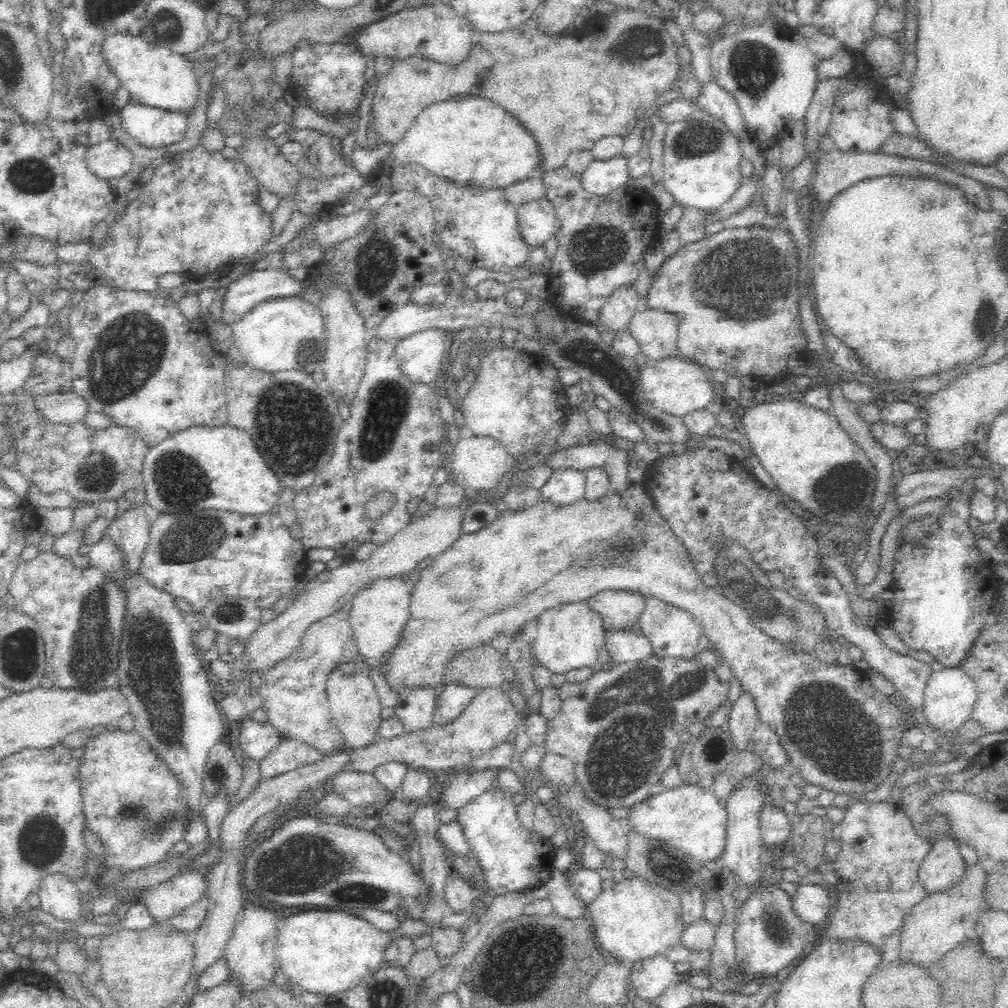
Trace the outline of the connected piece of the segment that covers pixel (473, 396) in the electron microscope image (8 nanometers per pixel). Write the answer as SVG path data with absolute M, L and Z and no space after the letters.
M504 344L494 346L482 356L480 364L470 372L475 374L475 378L462 400L464 426L467 432L478 436L489 434L497 438L507 448L509 455L520 454L524 450L534 448L557 422L564 418L566 411L571 407L565 393L565 386L556 375L556 368L541 353L535 355L522 352L517 348L506 347Z

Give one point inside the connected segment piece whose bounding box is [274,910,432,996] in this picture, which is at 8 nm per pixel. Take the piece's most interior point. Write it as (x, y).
(326, 952)

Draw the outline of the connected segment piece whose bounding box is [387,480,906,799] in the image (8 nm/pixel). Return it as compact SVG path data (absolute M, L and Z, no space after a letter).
M642 480L638 482L631 482L620 492L608 488L602 496L598 498L578 498L572 503L558 504L551 500L541 499L534 506L527 509L501 511L496 517L496 520L490 526L481 528L479 531L471 532L470 534L462 533L454 544L450 545L448 550L442 554L433 557L433 561L420 572L421 577L411 586L411 619L404 629L404 638L400 641L399 647L391 654L390 676L387 681L398 691L404 686L412 687L413 685L444 685L445 663L460 650L470 648L476 644L489 643L495 639L497 635L505 635L511 638L514 633L524 631L524 626L527 622L536 620L544 611L554 608L559 604L568 602L576 602L578 600L586 600L592 598L595 594L602 591L616 591L616 590L630 590L640 593L644 597L652 597L662 602L683 608L691 612L695 619L702 626L702 633L709 640L709 646L720 653L726 663L730 665L731 671L735 677L740 681L742 688L750 689L754 697L756 697L756 704L759 710L760 718L770 723L774 727L774 731L780 737L782 746L788 751L792 762L792 770L801 771L802 779L806 782L822 786L824 790L831 789L836 794L846 793L852 795L854 798L871 797L873 791L885 781L887 775L891 772L891 765L898 757L897 747L900 746L900 738L904 727L901 723L902 716L906 713L901 711L896 698L890 698L879 694L873 687L863 672L857 670L853 665L842 666L835 661L822 661L814 650L798 649L798 646L793 646L789 642L778 640L768 636L759 626L756 626L750 620L750 615L745 608L738 606L729 598L722 595L717 588L708 586L703 580L700 573L692 564L691 556L688 554L687 548L684 546L682 539L672 532L672 527L662 513L657 509L655 500L645 487Z

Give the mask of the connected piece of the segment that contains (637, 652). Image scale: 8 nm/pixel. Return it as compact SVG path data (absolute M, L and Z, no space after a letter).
M636 628L606 631L604 653L613 664L638 663L653 652L651 640Z

